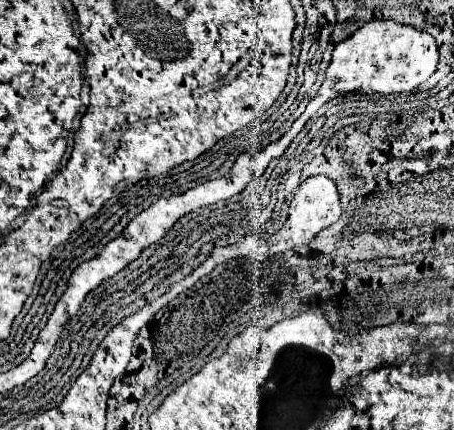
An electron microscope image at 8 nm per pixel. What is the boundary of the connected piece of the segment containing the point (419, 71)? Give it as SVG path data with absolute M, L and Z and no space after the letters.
M370 21L364 23L356 33L338 43L332 51L332 61L326 69L324 83L320 85L316 97L308 103L304 115L298 123L308 123L308 119L328 101L334 98L334 93L400 93L410 91L424 83L438 65L438 47L430 33L418 31L412 25L404 25L398 21Z

